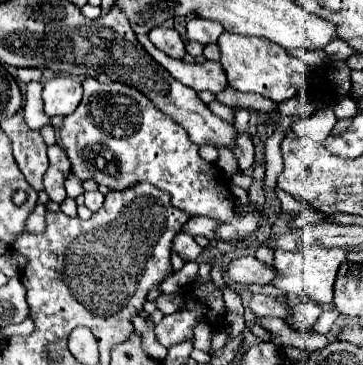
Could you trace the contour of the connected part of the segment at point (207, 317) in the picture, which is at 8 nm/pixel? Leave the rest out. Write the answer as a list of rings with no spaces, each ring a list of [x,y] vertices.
[[[199,276],[197,280],[183,289],[185,308],[165,316],[157,326],[155,334],[157,340],[171,348],[179,342],[193,338],[193,328],[205,320],[211,327],[219,328],[226,314],[223,294],[213,282],[203,282]]]

